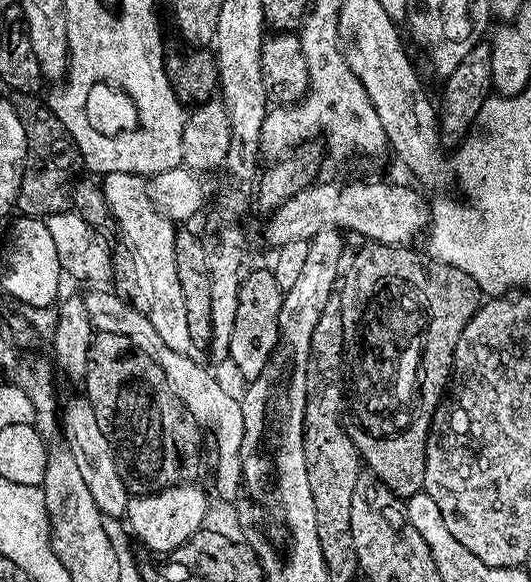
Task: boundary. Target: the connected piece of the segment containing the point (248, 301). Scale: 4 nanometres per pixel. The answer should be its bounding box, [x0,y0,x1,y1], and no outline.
[228,268,285,382]

